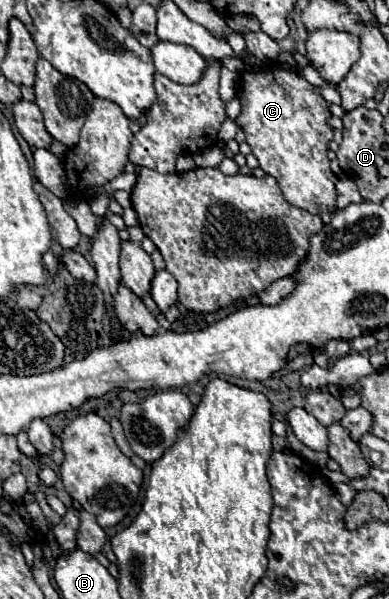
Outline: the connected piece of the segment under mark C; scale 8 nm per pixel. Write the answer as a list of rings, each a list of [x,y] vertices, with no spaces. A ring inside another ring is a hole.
[[[266,63],[262,73],[244,71],[240,79],[242,113],[236,123],[244,129],[246,143],[252,155],[258,159],[260,169],[272,175],[284,199],[310,213],[336,209],[336,175],[328,161],[328,143],[332,129],[326,125],[328,103],[316,93],[316,87],[302,79],[294,69],[278,69],[274,63]]]

